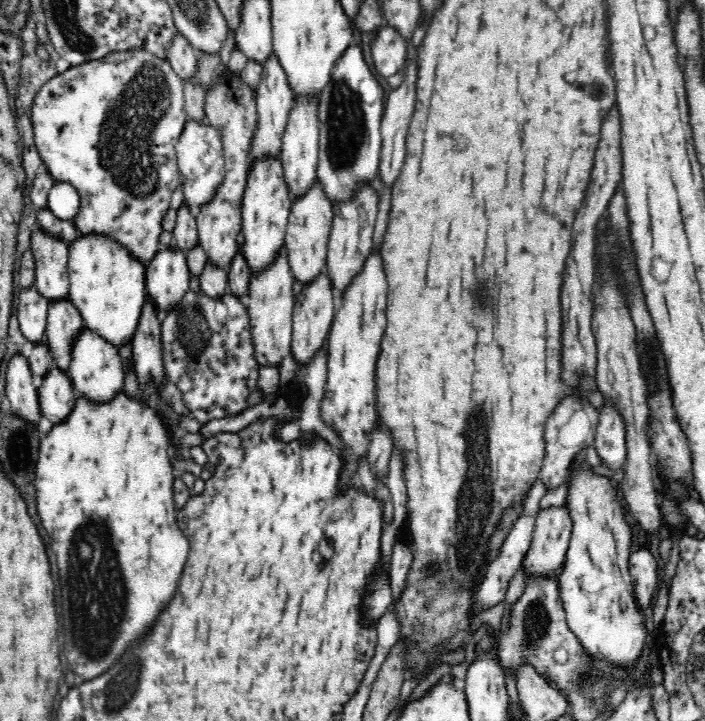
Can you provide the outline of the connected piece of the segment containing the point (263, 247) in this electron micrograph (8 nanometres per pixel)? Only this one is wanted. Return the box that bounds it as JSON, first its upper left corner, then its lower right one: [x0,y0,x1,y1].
[241,157,294,278]

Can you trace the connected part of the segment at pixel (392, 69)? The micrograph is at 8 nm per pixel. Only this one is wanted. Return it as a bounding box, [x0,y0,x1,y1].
[371,24,407,77]

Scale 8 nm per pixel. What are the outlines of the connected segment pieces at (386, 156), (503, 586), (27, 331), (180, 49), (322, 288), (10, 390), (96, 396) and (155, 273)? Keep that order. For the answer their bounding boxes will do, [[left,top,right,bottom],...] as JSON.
[[379,59,418,187],[473,478,546,610],[17,285,49,344],[166,31,198,83],[291,272,334,364],[5,353,42,427],[67,326,125,403],[146,246,192,317]]

